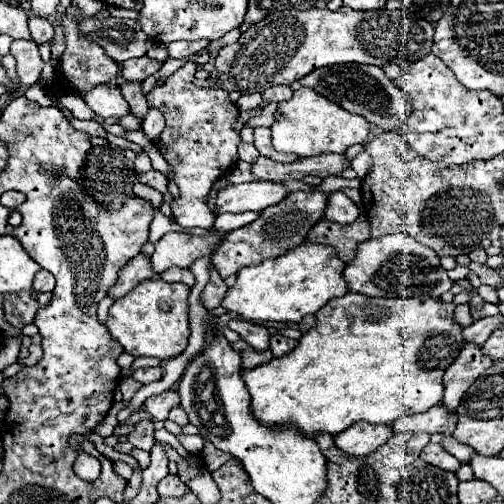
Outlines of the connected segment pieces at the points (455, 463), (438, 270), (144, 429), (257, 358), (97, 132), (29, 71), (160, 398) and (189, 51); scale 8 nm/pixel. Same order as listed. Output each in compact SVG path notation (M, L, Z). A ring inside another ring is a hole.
M431 442L423 448L421 458L423 458L427 464L439 466L439 468L449 470L449 472L453 472L453 474L455 474L455 472L459 470L459 466L461 466L461 462L459 462L455 456L451 456L449 452L445 452L439 444L431 444Z
M395 232L361 242L355 250L353 262L345 266L343 276L351 292L359 292L365 296L381 296L381 298L399 298L399 296L439 298L453 286L453 282L447 276L447 270L441 268L439 264L439 256L431 248L413 240L407 232Z
M143 420L135 426L135 430L127 436L127 440L135 446L135 448L141 448L145 452L151 450L151 446L155 444L155 438L153 438L153 424L149 420Z
M243 340L235 342L235 344L233 344L233 348L241 352L241 358L243 358L243 368L255 368L255 366L261 366L261 364L265 364L265 362L269 362L269 360L273 358L273 354L271 354L269 350L259 352L259 350L251 348L251 346L249 346L247 342L243 342Z
M63 107L60 109L77 130L81 130L81 132L85 132L85 134L89 134L89 136L99 136L99 138L105 138L105 136L107 136L107 132L105 132L105 128L103 128L101 124L97 124L97 122L93 122L93 120L77 119L69 110Z
M13 40L9 54L17 60L17 74L21 78L21 84L37 84L43 70L43 60L39 56L37 44L33 40Z
M165 390L165 392L145 400L145 410L155 420L167 420L169 410L175 408L175 406L179 406L179 394L177 394L177 390Z
M197 40L197 42L171 42L171 44L167 44L167 54L169 54L169 58L185 58L187 60L195 52L205 50L207 44L209 44L207 40Z

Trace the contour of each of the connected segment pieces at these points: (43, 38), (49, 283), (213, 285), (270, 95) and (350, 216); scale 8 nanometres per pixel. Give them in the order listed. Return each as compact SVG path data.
M31 16L29 18L29 30L31 30L31 38L37 44L51 42L53 40L53 32L55 32L53 26L45 18L37 18L37 16Z
M39 270L33 278L33 290L37 292L51 292L55 288L55 278L47 270Z
M209 266L209 276L211 278L209 278L207 286L201 292L201 302L203 302L203 306L207 310L213 310L213 308L217 308L221 304L225 292L227 292L227 286L225 286L223 278L219 276L219 272L213 266Z
M271 86L263 92L263 100L267 102L283 102L293 96L293 90L289 86Z
M331 192L327 198L325 218L337 224L351 224L359 216L359 208L343 192Z

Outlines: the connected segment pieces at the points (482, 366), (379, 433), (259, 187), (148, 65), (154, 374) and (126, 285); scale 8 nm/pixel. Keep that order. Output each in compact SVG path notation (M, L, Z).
M479 344L463 346L459 356L445 370L445 378L443 378L443 382L445 382L443 404L447 406L449 412L455 412L455 408L459 406L459 402L461 402L463 394L467 392L467 388L471 386L471 382L477 376L481 376L491 364L493 364L493 360L481 352Z
M355 422L345 432L335 436L335 444L353 456L367 456L381 444L385 444L393 434L393 428L387 424L369 424L369 422Z
M247 182L247 184L229 184L217 196L217 212L261 212L267 206L281 202L291 190L275 182Z
M131 58L121 64L121 76L125 80L139 80L143 82L147 76L155 74L161 68L161 62L151 58Z
M155 366L155 368L139 368L139 370L133 372L133 378L139 380L141 384L149 384L149 382L161 380L163 378L163 370L161 370L161 366Z
M137 254L135 258L131 258L123 270L119 270L119 278L115 282L115 286L109 290L109 296L113 298L121 298L127 292L131 292L139 282L155 278L155 272L151 268L151 258L147 254Z

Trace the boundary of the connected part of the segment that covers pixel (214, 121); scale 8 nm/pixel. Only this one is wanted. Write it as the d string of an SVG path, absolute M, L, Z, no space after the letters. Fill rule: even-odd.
M187 60L177 72L173 72L165 84L155 86L149 94L147 94L147 104L149 108L159 108L165 116L165 130L161 132L159 140L155 142L155 146L159 148L159 152L163 154L163 158L169 164L169 178L177 184L180 195L174 198L171 203L172 214L176 222L184 228L213 228L216 215L206 205L209 190L213 186L213 182L217 178L221 178L237 160L237 146L241 142L239 134L231 128L235 118L239 116L239 108L237 104L233 104L227 96L225 90L221 88L197 88L193 84L195 80L195 64L191 60Z

